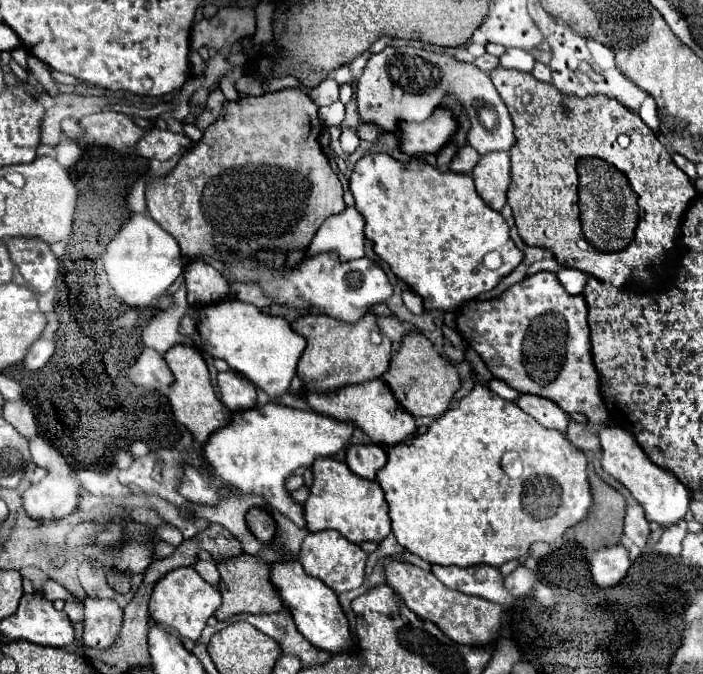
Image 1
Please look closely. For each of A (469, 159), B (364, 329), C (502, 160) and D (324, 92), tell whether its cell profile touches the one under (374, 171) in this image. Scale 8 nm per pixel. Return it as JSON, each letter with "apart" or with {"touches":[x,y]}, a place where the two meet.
{"A":{"touches":[459,172]},"B":"apart","C":{"touches":[481,197]},"D":"apart"}

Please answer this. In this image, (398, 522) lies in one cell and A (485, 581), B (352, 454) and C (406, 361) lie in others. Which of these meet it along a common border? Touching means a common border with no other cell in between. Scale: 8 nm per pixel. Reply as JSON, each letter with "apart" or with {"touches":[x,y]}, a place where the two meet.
{"A":{"touches":[465,567]},"B":{"touches":[383,464]},"C":{"touches":[441,414]}}

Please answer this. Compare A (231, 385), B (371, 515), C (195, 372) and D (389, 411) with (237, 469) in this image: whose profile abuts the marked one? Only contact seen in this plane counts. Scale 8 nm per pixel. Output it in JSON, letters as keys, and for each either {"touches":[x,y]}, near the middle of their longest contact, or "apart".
{"A":{"touches":[243,409]},"B":{"touches":[321,457]},"C":{"touches":[215,431]},"D":{"touches":[334,417]}}

